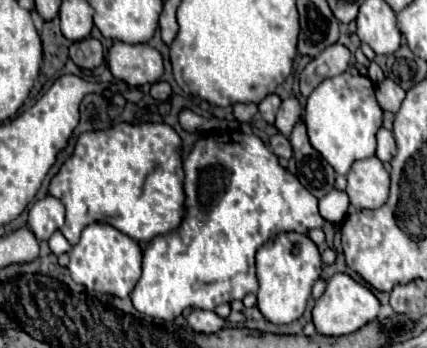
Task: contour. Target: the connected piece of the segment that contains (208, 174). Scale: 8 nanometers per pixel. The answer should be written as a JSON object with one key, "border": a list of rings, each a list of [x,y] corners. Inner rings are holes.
{"border":[[[232,130],[228,136],[200,136],[184,158],[182,166],[186,194],[186,214],[182,224],[176,230],[166,232],[164,236],[156,236],[152,242],[148,242],[144,250],[142,278],[130,294],[138,312],[160,320],[174,320],[186,308],[212,310],[222,302],[242,300],[246,294],[256,292],[256,250],[280,232],[306,234],[308,228],[320,228],[324,224],[322,216],[318,214],[318,200],[306,192],[302,184],[298,184],[296,176],[278,164],[278,156],[274,156],[272,150],[266,148],[264,142],[254,134]]]}

